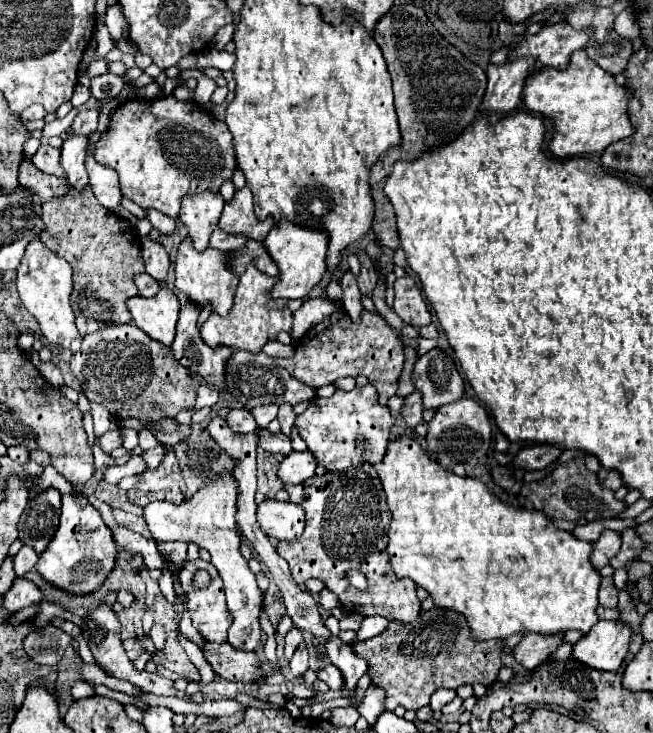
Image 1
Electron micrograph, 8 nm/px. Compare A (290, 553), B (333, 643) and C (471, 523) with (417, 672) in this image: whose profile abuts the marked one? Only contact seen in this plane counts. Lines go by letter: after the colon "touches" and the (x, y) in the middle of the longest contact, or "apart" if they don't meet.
A: touches (407, 622)
B: touches (360, 656)
C: touches (466, 625)

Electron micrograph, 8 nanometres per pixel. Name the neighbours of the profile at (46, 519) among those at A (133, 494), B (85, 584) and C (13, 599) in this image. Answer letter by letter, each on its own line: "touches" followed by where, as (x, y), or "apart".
A: apart
B: touches (56, 527)
C: apart

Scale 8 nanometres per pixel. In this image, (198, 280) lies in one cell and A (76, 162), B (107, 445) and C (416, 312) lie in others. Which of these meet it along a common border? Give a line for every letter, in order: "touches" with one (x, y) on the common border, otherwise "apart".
A: apart
B: apart
C: apart

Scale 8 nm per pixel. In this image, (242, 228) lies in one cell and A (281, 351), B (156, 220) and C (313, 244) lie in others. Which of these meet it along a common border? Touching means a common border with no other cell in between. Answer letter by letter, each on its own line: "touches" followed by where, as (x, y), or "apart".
A: apart
B: apart
C: touches (268, 233)

